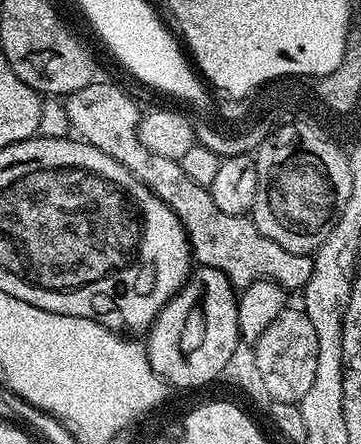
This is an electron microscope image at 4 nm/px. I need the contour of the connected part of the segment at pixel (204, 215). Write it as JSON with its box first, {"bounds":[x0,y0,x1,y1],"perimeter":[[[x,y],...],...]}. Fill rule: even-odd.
{"bounds":[65,79,313,291],"perimeter":[[[96,79],[90,85],[66,94],[65,101],[67,121],[76,129],[74,132],[93,147],[105,151],[105,155],[117,159],[121,167],[129,167],[135,178],[145,183],[145,187],[155,192],[179,216],[187,232],[187,242],[191,244],[192,258],[199,265],[217,267],[217,271],[224,273],[239,291],[255,281],[275,281],[288,291],[302,290],[307,284],[313,271],[313,260],[308,254],[285,251],[281,243],[265,239],[250,216],[225,215],[225,211],[220,211],[217,203],[213,203],[208,186],[193,183],[178,161],[165,159],[165,155],[157,155],[147,148],[138,134],[139,105],[121,86]]]}

